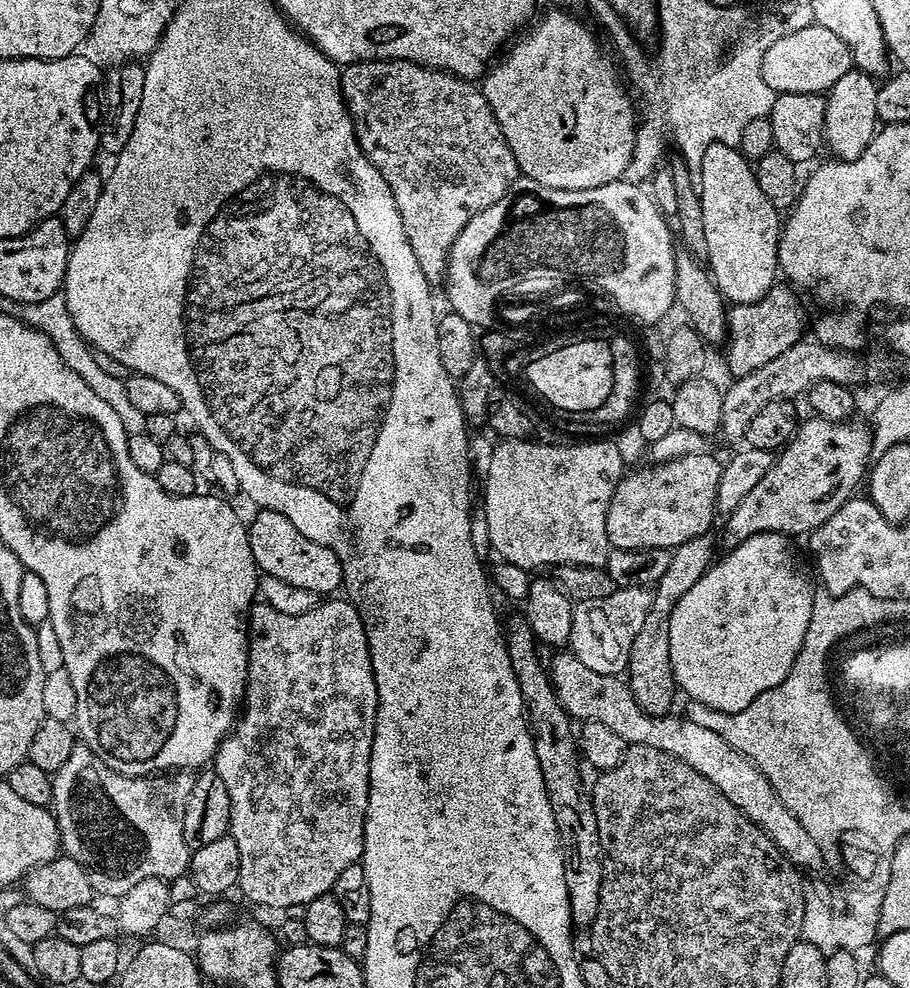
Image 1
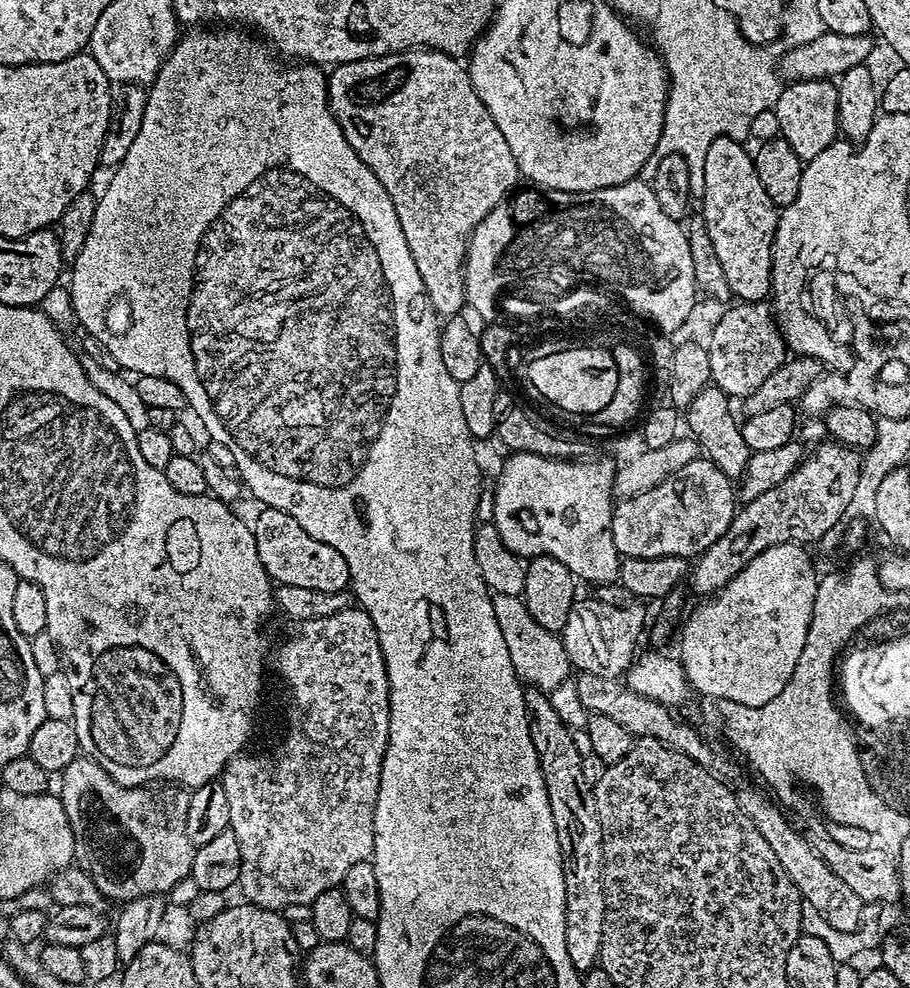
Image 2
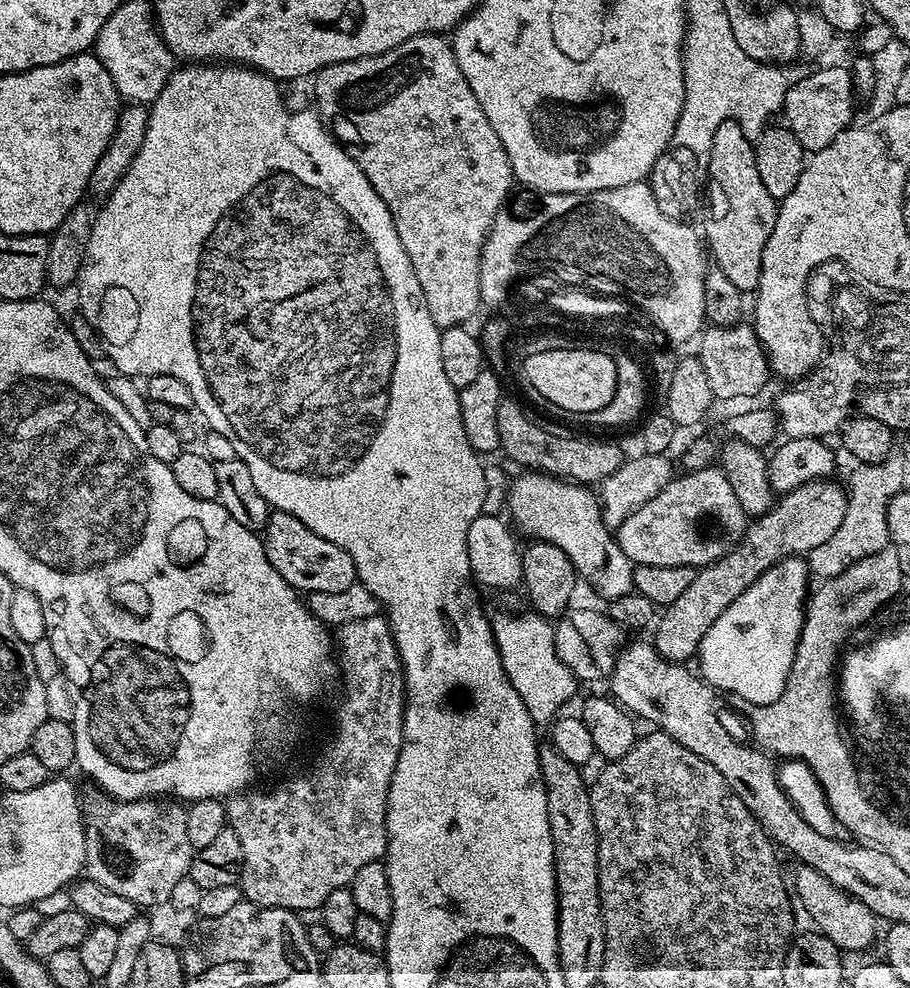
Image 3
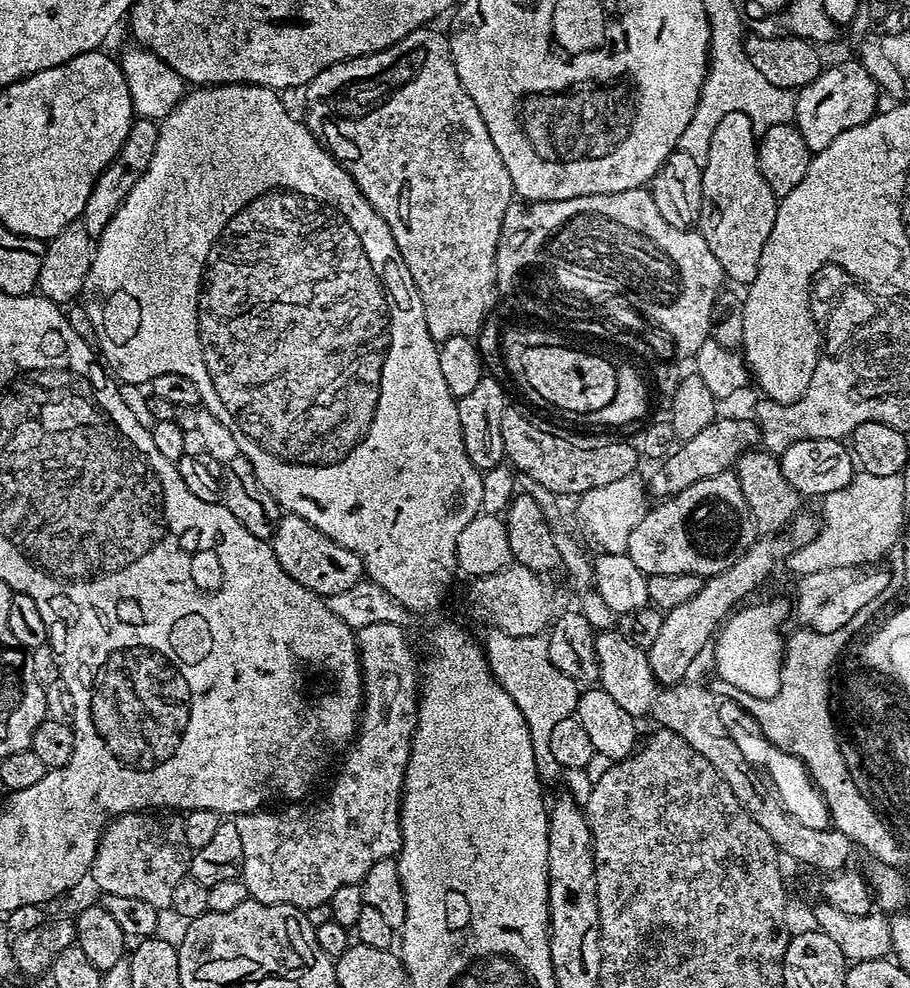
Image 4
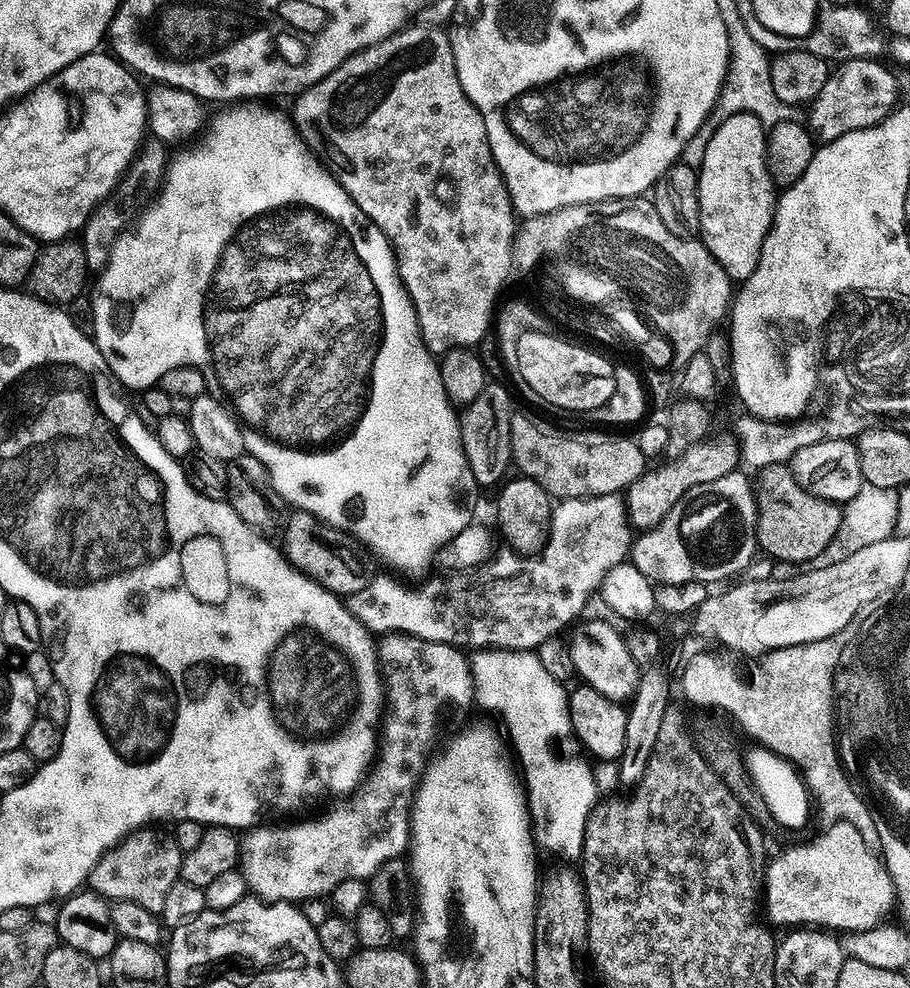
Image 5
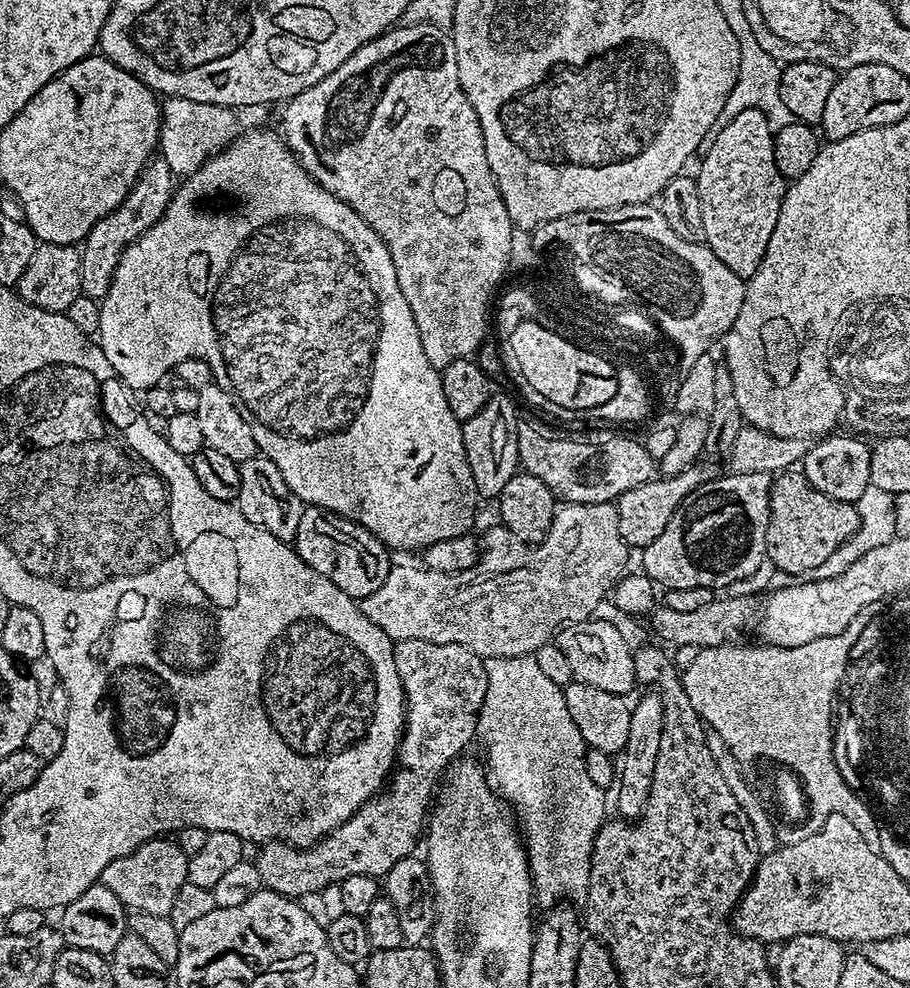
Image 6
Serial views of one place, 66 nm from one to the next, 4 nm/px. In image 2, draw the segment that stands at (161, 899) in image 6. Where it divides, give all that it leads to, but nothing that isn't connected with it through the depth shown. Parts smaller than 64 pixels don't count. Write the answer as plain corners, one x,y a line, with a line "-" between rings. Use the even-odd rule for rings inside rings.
83,754
59,773
58,780
58,795
74,834
75,863
109,901
127,902
143,896
167,894
174,882
182,882
182,878
191,876
196,849
186,835
186,810
190,810
190,795
187,791
177,791
172,786
127,788
114,782
114,778
110,778
110,774
106,774
98,762

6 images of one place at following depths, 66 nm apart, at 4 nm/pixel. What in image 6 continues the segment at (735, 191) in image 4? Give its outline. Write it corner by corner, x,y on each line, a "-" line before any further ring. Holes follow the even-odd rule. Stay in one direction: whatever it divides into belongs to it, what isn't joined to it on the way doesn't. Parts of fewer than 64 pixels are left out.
757,108
742,110
723,127
711,137
707,145
708,153
707,148
703,153
705,156
700,172
695,173
698,198
702,202
702,226
708,249
718,254
718,258
722,258
722,262
726,262
734,274
747,278
758,271
766,254
766,246
770,246
770,234
774,234
774,226
782,210
786,179
775,165
774,125
769,122
767,114

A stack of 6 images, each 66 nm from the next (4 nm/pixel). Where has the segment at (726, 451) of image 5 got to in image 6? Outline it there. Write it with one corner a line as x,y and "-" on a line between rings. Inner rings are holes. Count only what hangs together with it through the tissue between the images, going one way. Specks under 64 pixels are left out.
697,462
678,474
673,476
661,475
659,478
647,480
645,484
639,484
623,492
619,500
615,501
615,505
618,514
618,526
624,541
633,549
644,549
654,538
658,538
658,534
662,534
662,530
666,530
666,522
670,522
670,518
674,514
674,510
678,510
679,504
698,485
716,479
717,475
718,469
714,465

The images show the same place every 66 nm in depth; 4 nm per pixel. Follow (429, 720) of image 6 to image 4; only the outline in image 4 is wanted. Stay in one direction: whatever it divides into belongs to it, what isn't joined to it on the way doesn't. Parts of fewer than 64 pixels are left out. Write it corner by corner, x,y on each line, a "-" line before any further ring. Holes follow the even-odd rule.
374,622
374,626
366,626
356,632
356,648
360,652
360,674
364,677
364,699
360,713
360,723
350,747
343,753
344,765
332,784
332,789
320,800
320,808
307,808
307,803
292,802
281,812
268,812
269,810
257,810
245,812
243,816
235,817
234,823
238,826
238,835
242,838
242,881
251,899
263,904
289,904
301,910
327,905
329,898
341,886
347,884
359,884
364,879
366,870
374,866
374,862
393,859
400,850
400,800
404,796
404,775
408,759
412,753
412,736
416,733
416,717
418,715
418,681
421,679
421,669
416,669
416,656
408,645
408,636
405,629
398,624
390,622

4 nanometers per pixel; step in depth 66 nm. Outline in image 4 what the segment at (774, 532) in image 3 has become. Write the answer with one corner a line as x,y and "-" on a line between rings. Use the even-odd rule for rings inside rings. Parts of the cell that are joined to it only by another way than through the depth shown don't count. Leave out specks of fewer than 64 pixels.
797,515
787,528
775,534
761,535
749,546
746,554
742,554
742,558
738,558
717,576
707,577
702,590
698,590
694,598
672,607
663,615
661,629
658,630
653,645
646,649
651,672
663,687
681,683
687,677
685,675
692,660
699,658
700,651
707,644
709,647
710,641
717,635
718,629
728,619
733,609
749,599
747,596
775,570
776,564
783,565
791,552
806,547
816,537
818,520
804,515

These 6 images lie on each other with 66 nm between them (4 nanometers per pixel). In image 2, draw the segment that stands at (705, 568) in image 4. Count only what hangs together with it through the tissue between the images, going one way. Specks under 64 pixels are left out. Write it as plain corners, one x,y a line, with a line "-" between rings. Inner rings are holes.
697,458
686,462
670,478
658,482
658,486
637,496
625,496
613,507
614,546
621,557
699,558
726,534
737,511
738,492
733,481
712,460

